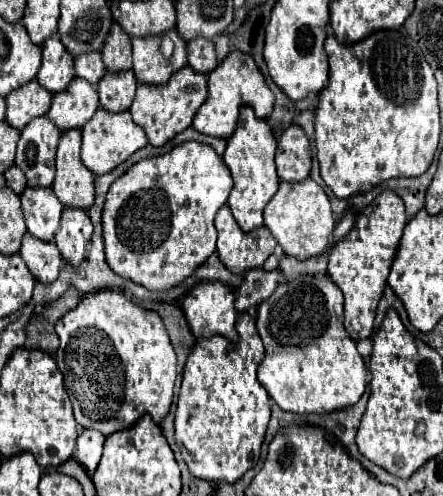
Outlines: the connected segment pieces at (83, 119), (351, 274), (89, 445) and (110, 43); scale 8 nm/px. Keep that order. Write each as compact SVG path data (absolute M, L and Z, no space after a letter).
M75 77L65 91L53 95L53 103L47 117L55 123L59 131L69 131L81 129L97 109L97 89L91 83Z
M385 189L371 205L367 205L359 213L349 235L343 241L339 241L329 255L327 273L329 273L329 279L343 291L345 329L349 337L353 337L353 341L371 339L377 305L379 305L379 299L383 297L387 275L395 259L405 223L407 223L407 215L405 215L403 199L397 193Z
M81 429L77 437L77 447L75 447L75 459L89 471L93 473L95 467L99 465L101 453L103 453L103 443L105 435L99 431L91 429Z
M113 23L111 31L105 39L101 55L103 55L103 63L105 63L107 71L111 71L111 73L133 69L133 63L131 63L131 37L127 33L123 33L121 25Z

